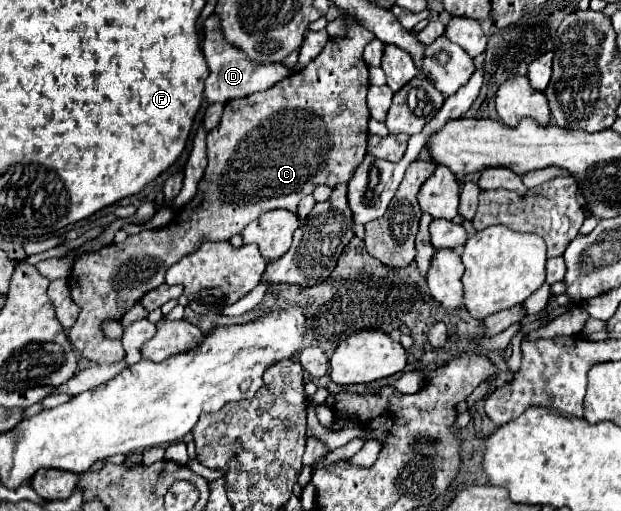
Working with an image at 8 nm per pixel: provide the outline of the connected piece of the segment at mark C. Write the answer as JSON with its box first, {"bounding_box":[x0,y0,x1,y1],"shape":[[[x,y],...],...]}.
{"bounding_box":[69,19,373,363],"shape":[[[349,19],[349,35],[345,39],[329,39],[325,49],[301,71],[283,79],[275,87],[253,93],[243,99],[231,99],[225,103],[219,127],[207,133],[207,157],[209,165],[199,183],[199,191],[191,203],[181,207],[173,221],[161,229],[141,231],[129,235],[119,245],[107,245],[97,253],[85,253],[75,261],[69,275],[71,297],[81,307],[75,325],[69,329],[69,339],[93,363],[115,363],[125,357],[121,341],[107,339],[101,331],[101,323],[107,319],[119,321],[147,291],[157,289],[165,283],[167,269],[187,253],[199,249],[205,241],[229,241],[241,233],[247,223],[273,209],[297,211],[297,203],[313,193],[317,185],[335,187],[337,183],[349,183],[355,167],[367,153],[367,91],[369,91],[369,69],[363,61],[363,47],[373,35]]]}

